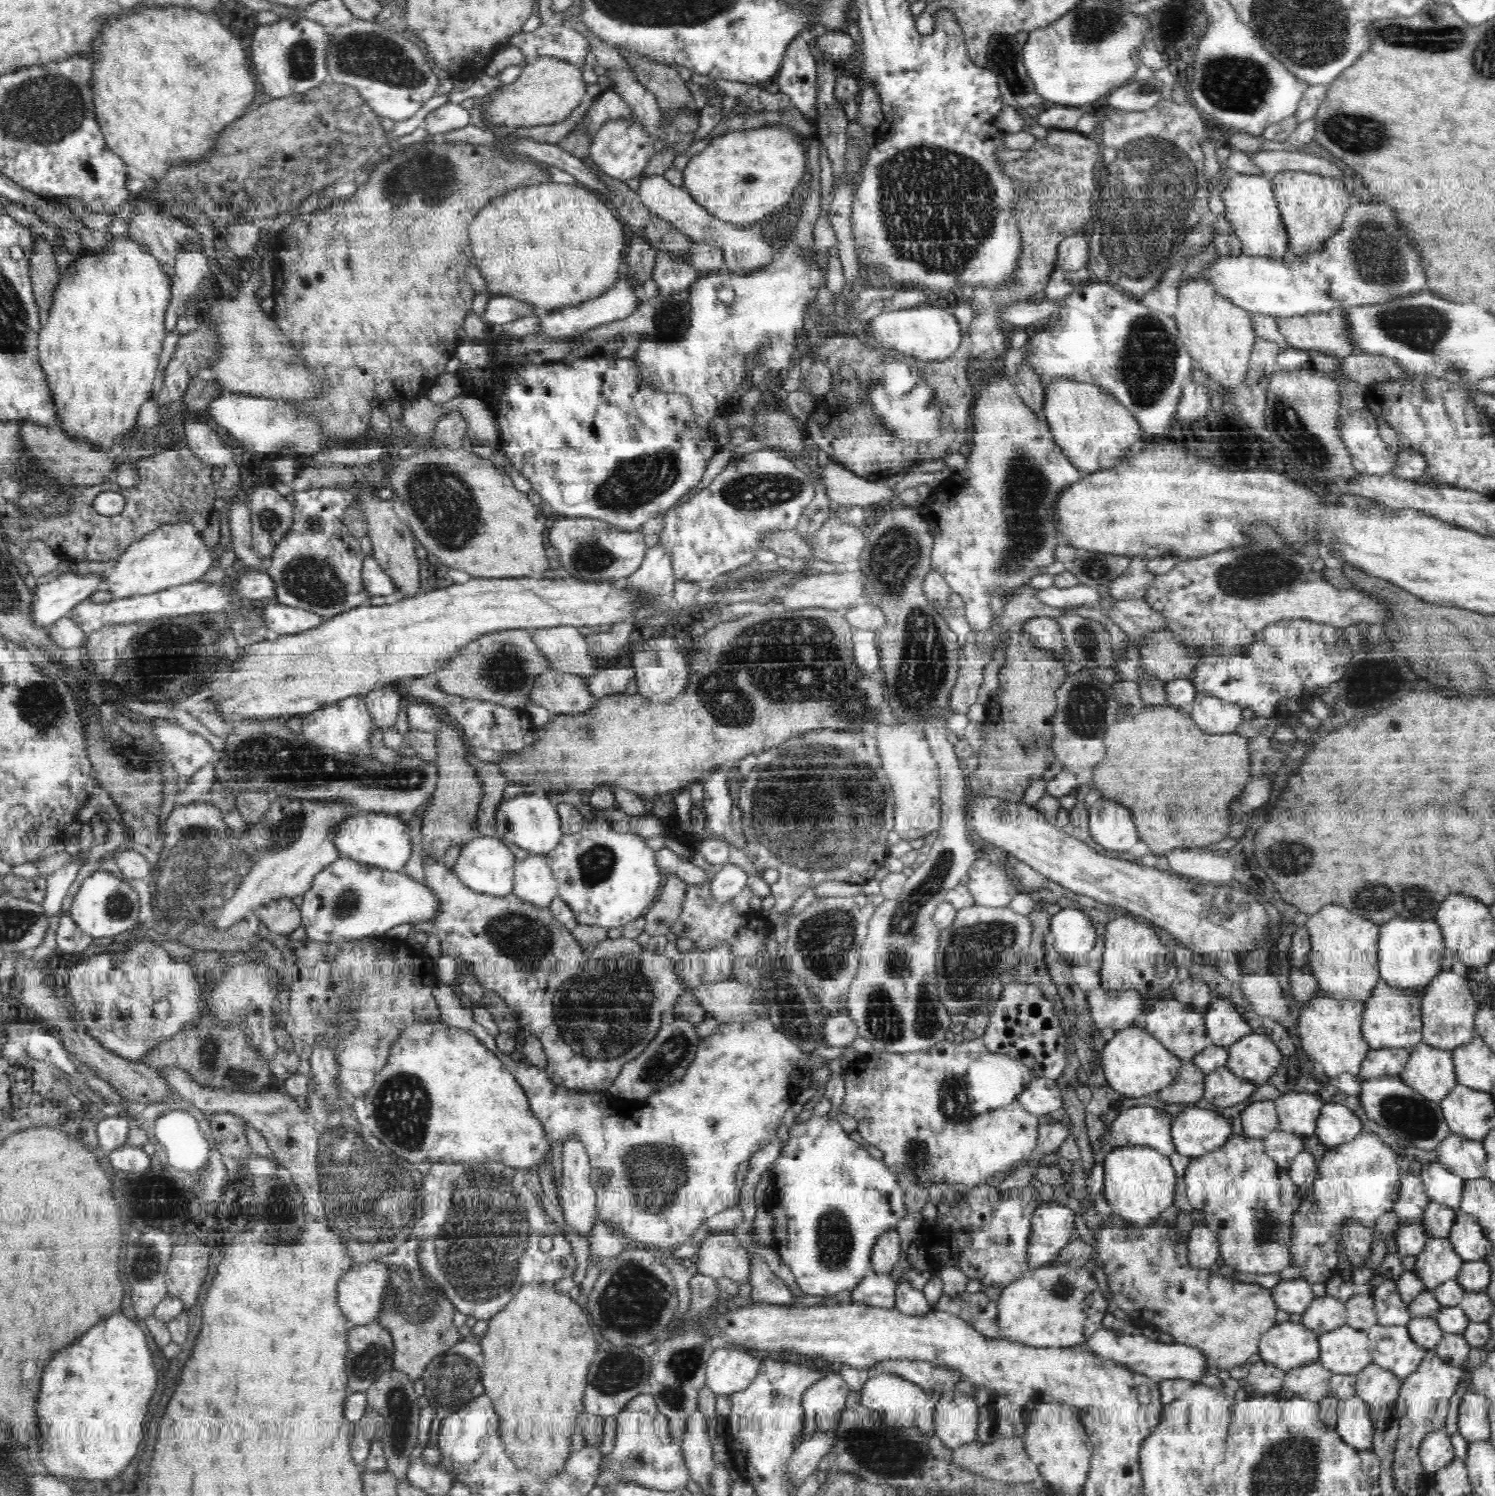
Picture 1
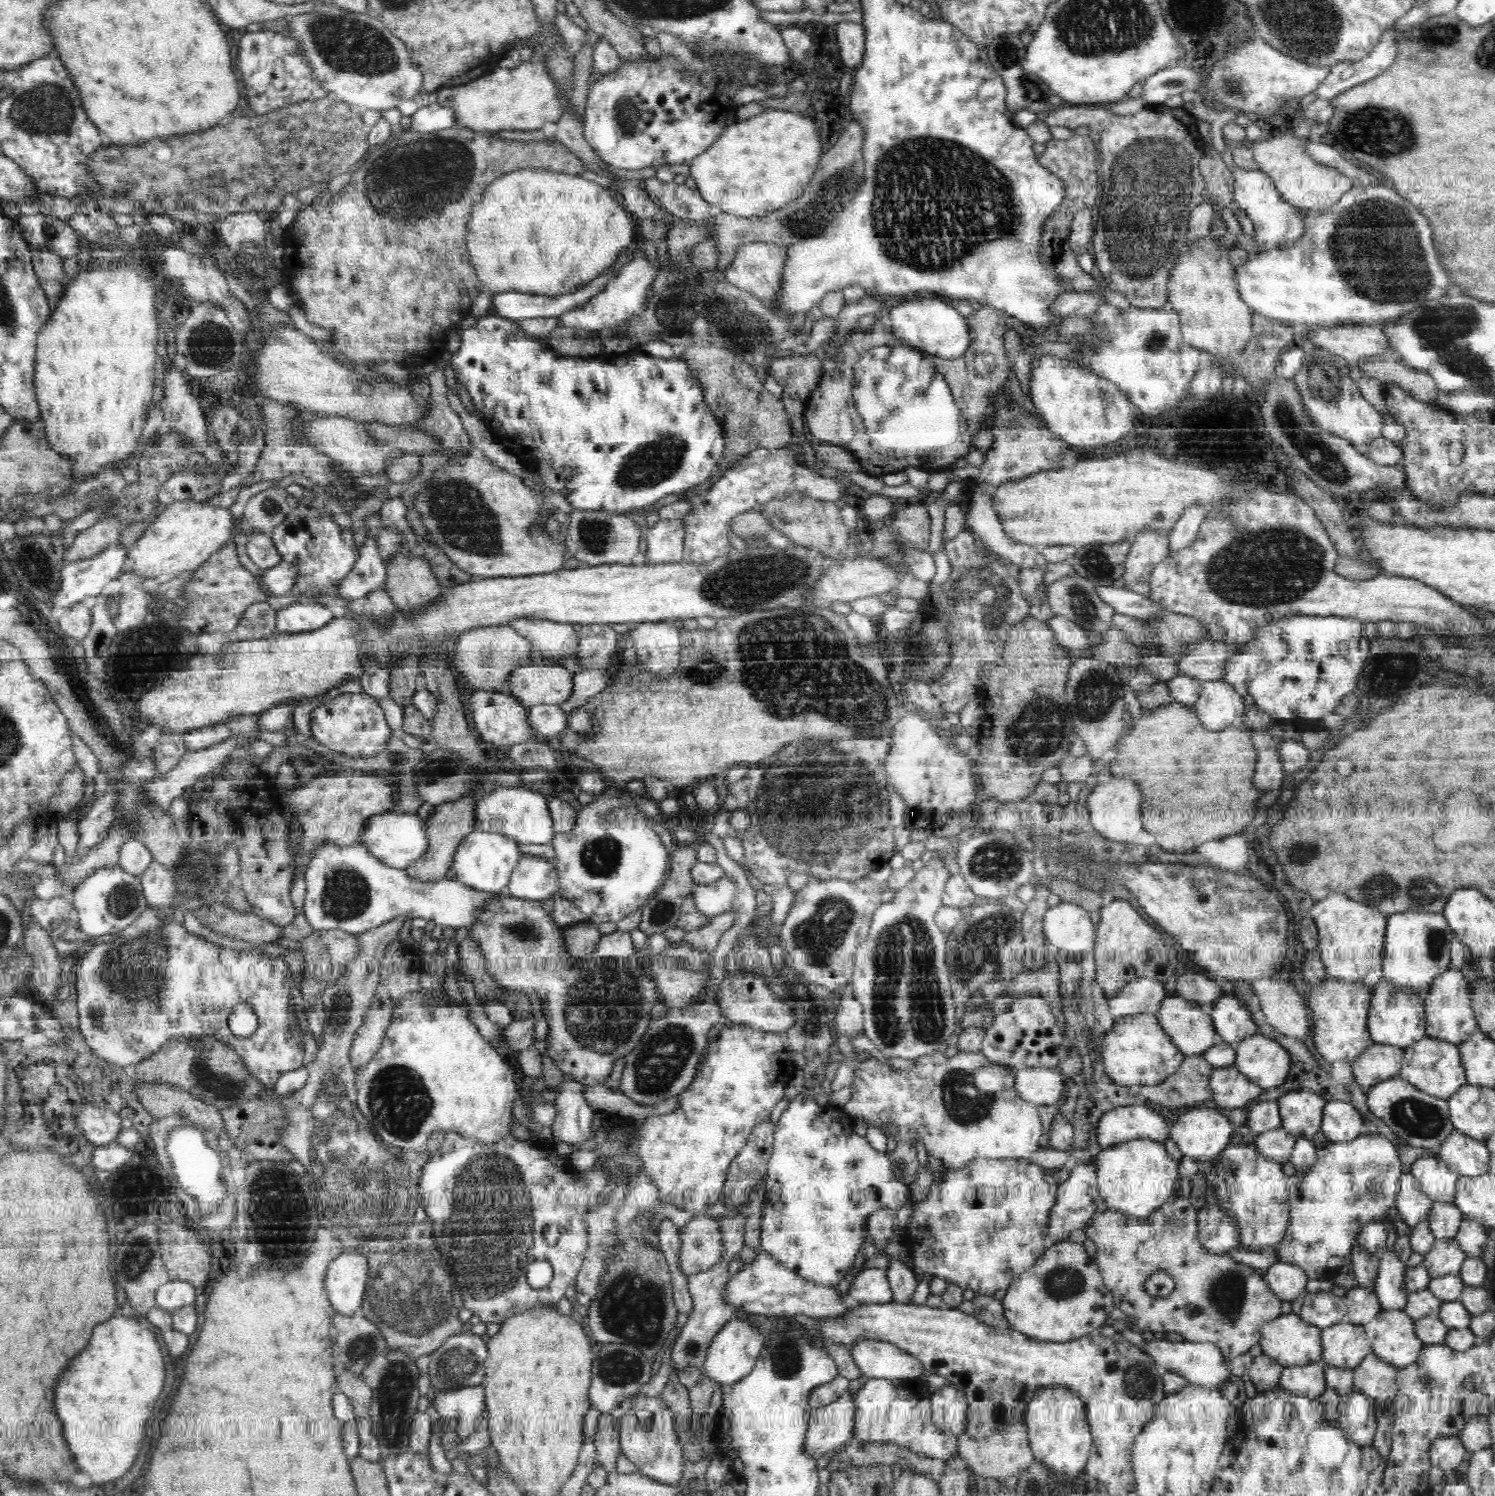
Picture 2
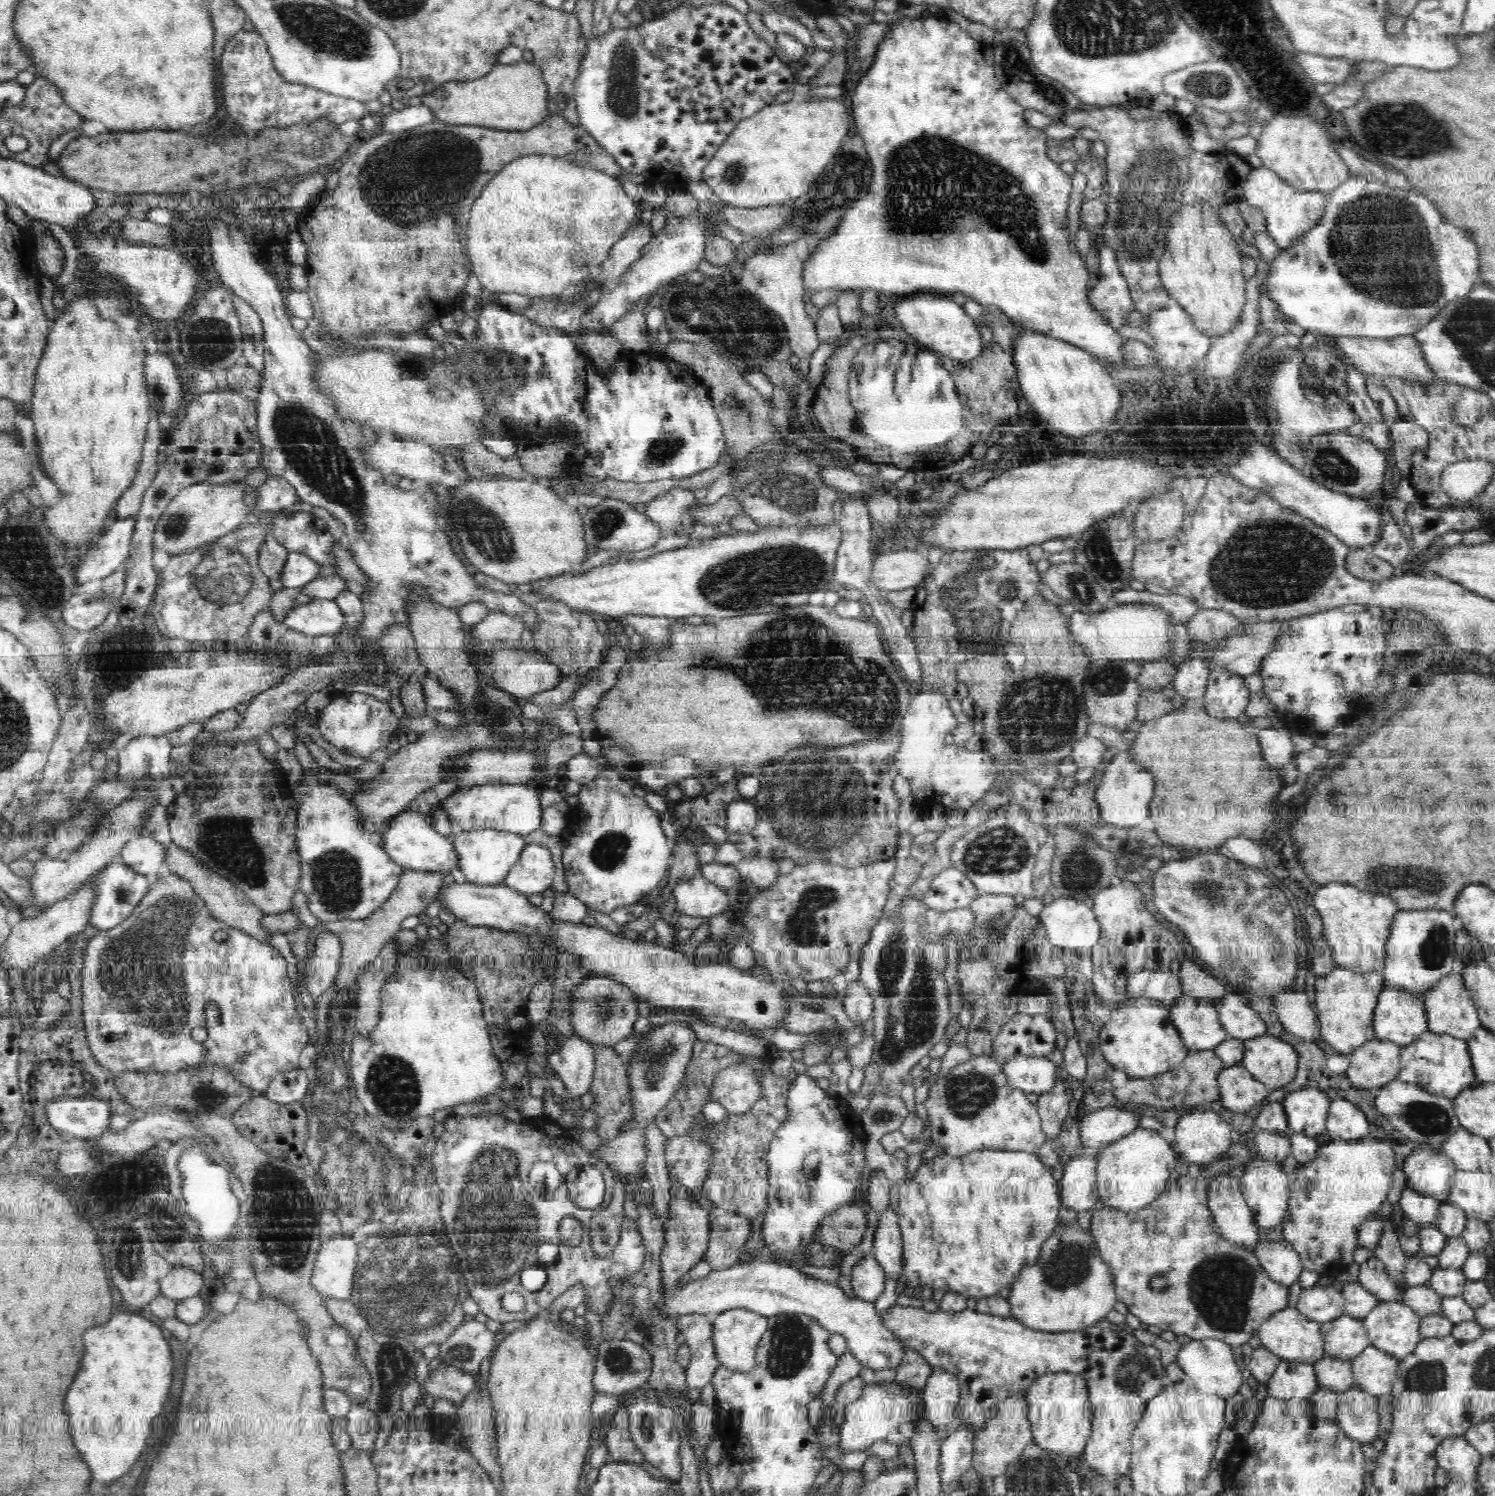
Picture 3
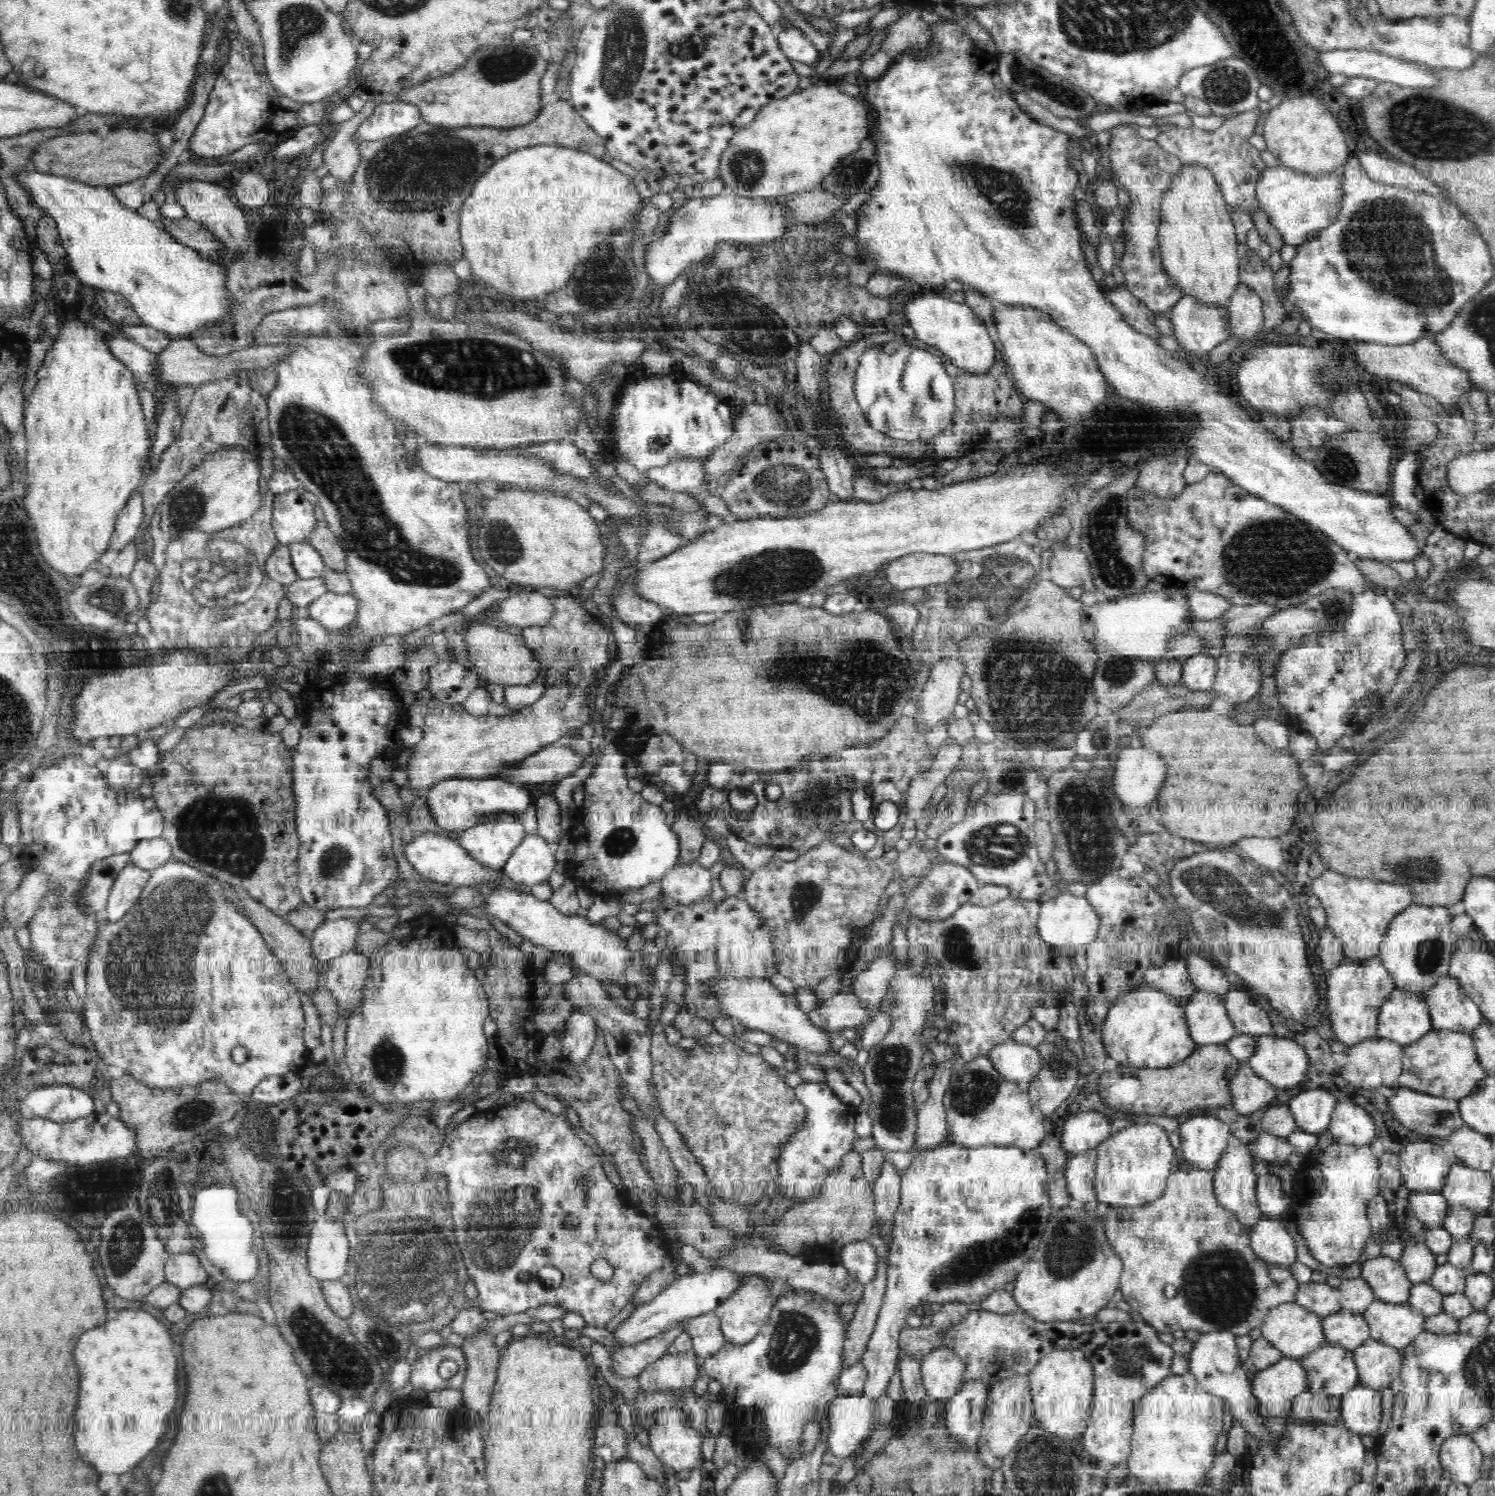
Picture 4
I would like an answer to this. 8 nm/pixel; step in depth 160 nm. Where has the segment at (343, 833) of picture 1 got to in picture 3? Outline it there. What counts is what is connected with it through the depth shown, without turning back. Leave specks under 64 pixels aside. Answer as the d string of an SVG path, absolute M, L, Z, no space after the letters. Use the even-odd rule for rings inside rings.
M412 811L399 813L388 822L384 843L389 857L405 870L445 875L459 869L460 855L453 846L452 837L438 833L426 815Z

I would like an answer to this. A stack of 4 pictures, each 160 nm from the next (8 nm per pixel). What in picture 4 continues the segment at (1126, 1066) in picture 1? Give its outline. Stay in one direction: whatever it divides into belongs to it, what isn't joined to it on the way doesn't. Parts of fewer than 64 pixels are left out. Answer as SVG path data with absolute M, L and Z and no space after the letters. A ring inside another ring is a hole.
M1144 983L1112 1003L1101 1028L1101 1039L1107 1056L1122 1066L1172 1067L1199 1046L1189 1034L1188 1022L1186 1010L1176 1005L1176 996Z

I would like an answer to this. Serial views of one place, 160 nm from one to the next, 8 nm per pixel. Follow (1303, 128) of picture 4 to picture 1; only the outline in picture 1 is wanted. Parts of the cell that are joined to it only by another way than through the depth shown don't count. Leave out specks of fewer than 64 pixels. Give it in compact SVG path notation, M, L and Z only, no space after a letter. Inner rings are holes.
M1284 169L1272 175L1270 180L1287 227L1289 250L1297 256L1320 250L1321 242L1334 234L1343 222L1353 194L1346 191L1342 179L1332 180L1329 175L1314 174L1313 171Z

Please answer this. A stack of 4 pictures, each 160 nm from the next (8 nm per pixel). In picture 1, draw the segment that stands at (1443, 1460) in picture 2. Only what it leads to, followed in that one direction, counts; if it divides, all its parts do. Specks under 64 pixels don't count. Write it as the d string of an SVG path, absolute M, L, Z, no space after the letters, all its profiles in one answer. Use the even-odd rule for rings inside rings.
M1445 1429L1426 1434L1419 1451L1421 1467L1426 1473L1435 1473L1456 1458L1450 1436Z

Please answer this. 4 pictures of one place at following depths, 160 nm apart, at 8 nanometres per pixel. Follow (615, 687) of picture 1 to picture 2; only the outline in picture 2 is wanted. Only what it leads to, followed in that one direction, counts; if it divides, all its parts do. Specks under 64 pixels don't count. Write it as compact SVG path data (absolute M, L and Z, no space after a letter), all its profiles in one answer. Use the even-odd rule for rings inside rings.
M584 669L574 674L572 678L574 683L572 696L559 706L564 712L582 706L611 682L611 677L606 676L606 669Z

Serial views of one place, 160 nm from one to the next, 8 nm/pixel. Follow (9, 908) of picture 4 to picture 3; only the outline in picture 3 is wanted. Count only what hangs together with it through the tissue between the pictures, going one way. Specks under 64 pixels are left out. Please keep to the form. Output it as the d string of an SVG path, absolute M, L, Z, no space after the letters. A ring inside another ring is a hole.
M138 787L134 798L124 800L111 813L108 820L102 822L99 832L95 838L78 853L69 855L67 858L53 858L46 856L44 859L36 860L35 872L31 877L32 882L32 906L36 906L39 910L48 908L55 902L66 898L68 894L72 894L74 890L78 890L82 884L85 884L86 878L92 877L94 874L102 871L106 866L111 864L115 855L119 855L124 844L130 838L142 837L141 826L145 817L145 810L159 803L157 795L152 790L143 790Z

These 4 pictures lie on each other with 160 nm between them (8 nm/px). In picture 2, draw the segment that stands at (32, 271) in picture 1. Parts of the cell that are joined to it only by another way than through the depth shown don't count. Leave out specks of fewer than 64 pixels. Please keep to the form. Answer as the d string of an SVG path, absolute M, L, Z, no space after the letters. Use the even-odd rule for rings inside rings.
M47 249L35 250L33 268L46 297L50 300L61 298L67 283L63 258Z

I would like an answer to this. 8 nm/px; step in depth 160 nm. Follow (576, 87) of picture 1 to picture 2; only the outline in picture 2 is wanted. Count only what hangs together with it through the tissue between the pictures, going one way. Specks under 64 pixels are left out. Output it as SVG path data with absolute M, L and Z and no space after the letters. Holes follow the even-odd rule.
M544 57L524 61L518 66L500 65L484 76L433 95L435 101L453 112L454 120L475 131L534 131L546 123L556 123L565 100L555 96L555 82L546 69Z

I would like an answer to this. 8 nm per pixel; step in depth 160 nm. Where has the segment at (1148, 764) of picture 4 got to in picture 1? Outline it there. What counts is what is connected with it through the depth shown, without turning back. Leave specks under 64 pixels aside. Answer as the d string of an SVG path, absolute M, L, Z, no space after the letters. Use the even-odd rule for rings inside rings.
M1101 798L1088 811L1089 833L1106 850L1130 850L1138 842L1130 810Z

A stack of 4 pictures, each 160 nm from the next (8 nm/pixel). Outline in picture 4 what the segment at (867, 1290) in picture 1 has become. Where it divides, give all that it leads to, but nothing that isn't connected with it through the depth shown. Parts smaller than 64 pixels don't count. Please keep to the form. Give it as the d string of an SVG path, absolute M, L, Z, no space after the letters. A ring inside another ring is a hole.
M866 1241L848 1244L841 1251L840 1263L862 1285L870 1283L875 1278L877 1255L875 1249Z

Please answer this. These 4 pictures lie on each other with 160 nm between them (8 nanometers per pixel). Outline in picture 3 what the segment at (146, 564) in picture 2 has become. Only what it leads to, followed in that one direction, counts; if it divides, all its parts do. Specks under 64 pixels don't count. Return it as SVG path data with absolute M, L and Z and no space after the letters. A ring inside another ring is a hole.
M196 482L184 488L172 498L156 524L153 546L158 550L165 550L172 557L188 547L217 541L223 535L237 530L240 524L246 523L246 516L250 512L244 504L244 488L246 486L240 482L228 482L222 486Z

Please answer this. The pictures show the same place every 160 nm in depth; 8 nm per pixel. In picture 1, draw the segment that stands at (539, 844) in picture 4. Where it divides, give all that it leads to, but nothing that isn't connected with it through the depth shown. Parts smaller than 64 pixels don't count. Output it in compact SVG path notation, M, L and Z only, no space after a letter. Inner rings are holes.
M528 855L514 866L513 893L523 901L548 906L557 897L558 884L546 855Z

